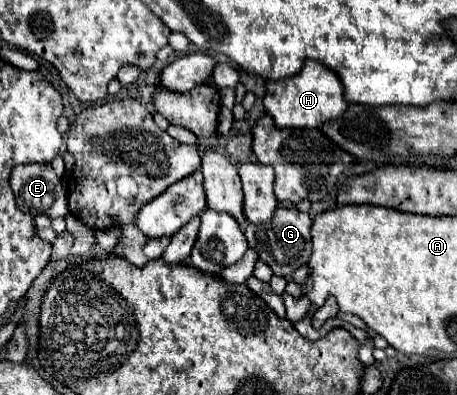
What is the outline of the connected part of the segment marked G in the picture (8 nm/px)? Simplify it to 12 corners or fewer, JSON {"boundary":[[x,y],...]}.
{"boundary":[[279,207],[245,237],[275,275],[289,277],[313,247],[309,213]]}

